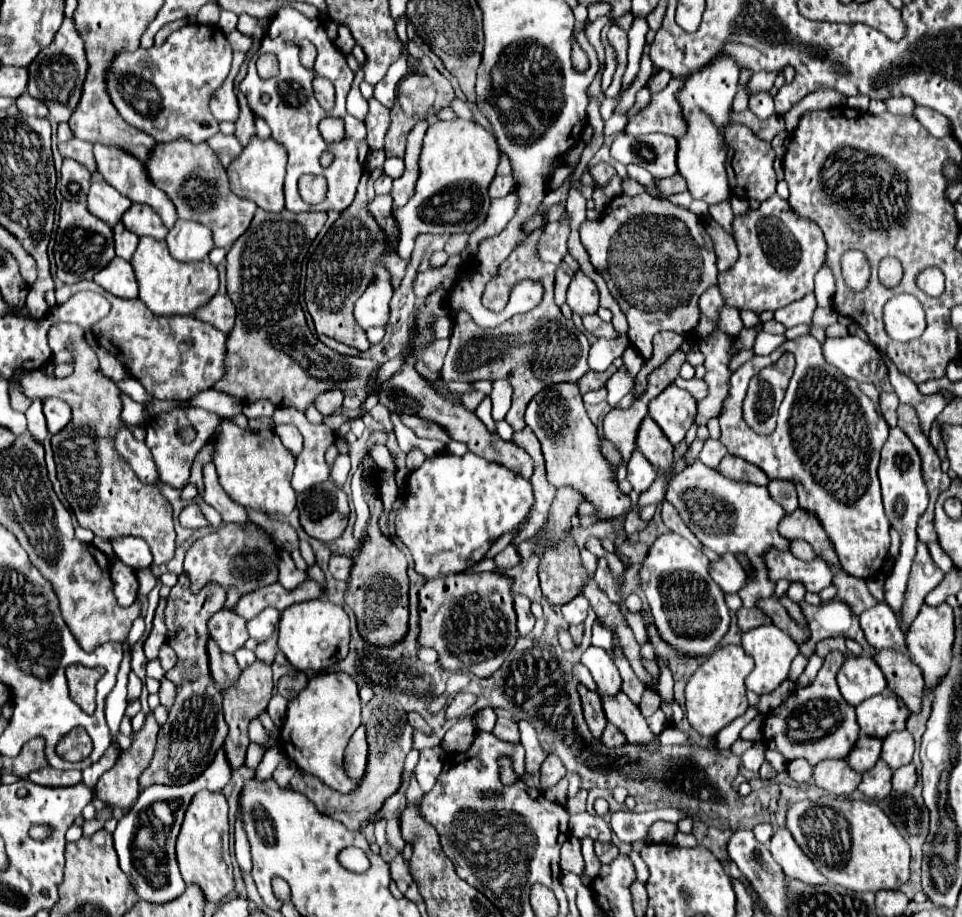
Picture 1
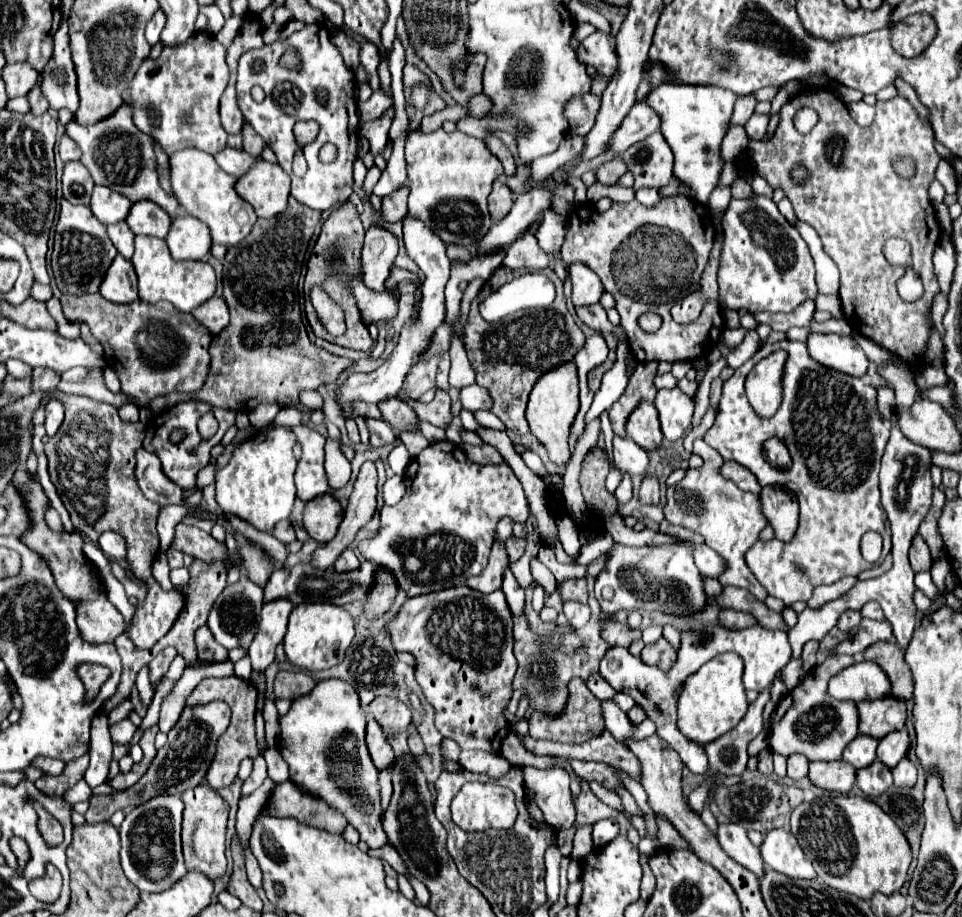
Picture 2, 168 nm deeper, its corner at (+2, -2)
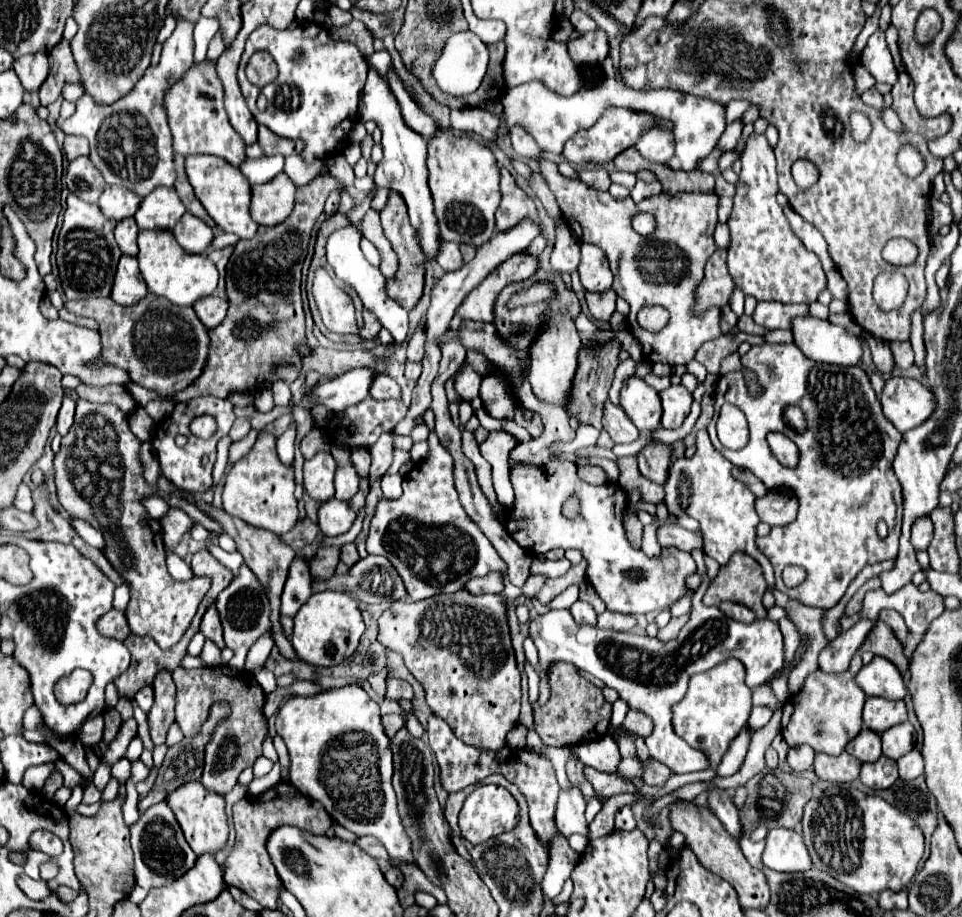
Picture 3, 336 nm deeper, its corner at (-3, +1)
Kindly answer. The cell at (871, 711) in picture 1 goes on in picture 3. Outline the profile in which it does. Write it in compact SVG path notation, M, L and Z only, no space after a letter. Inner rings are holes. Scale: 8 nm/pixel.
M867 697L863 707L863 723L875 731L883 733L893 725L907 721L907 711L903 701L889 701L881 697Z

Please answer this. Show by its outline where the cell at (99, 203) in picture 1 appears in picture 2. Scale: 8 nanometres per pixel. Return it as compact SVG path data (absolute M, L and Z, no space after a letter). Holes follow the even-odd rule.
M94 186L92 192L92 202L90 202L90 210L94 212L94 216L98 220L102 220L102 224L114 224L120 222L128 216L130 210L130 200L106 186Z

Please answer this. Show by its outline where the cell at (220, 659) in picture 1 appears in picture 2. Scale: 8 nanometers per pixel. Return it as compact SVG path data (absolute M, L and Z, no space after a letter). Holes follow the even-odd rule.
M208 626L198 628L196 632L196 646L198 646L198 660L200 662L226 662L228 660L228 650L222 648Z

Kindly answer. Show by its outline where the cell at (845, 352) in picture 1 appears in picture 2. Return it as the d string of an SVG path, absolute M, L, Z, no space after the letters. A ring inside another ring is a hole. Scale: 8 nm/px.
M812 332L806 340L810 356L822 366L844 372L854 378L862 378L868 372L868 358L858 342L850 336L838 334L816 334Z

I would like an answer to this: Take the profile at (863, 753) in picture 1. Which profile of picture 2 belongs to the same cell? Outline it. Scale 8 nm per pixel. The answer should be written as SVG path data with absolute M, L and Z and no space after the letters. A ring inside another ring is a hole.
M858 734L858 738L852 740L850 746L846 746L844 760L854 768L866 768L876 760L876 746L878 746L878 740Z

